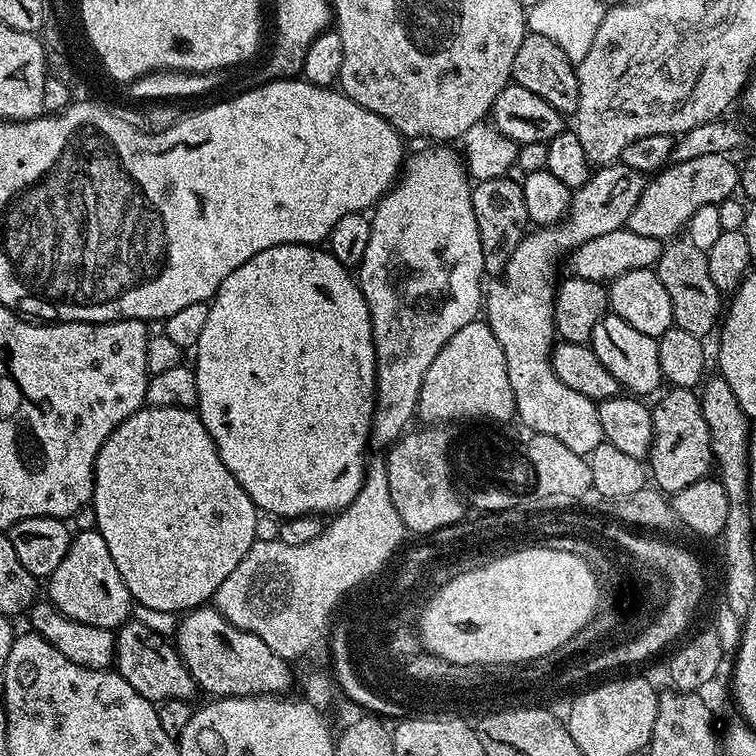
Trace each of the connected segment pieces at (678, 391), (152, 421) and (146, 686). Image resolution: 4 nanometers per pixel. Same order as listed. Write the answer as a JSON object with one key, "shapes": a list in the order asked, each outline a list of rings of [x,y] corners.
{"shapes":[[[[669,387],[667,391],[668,393],[657,404],[651,405],[654,438],[646,464],[650,469],[651,483],[661,492],[671,494],[678,490],[686,490],[686,486],[694,486],[694,482],[705,479],[711,473],[708,471],[713,471],[714,461],[710,442],[710,426],[706,426],[706,417],[702,415],[699,395],[690,388]]],[[[145,406],[139,408],[130,418],[126,418],[126,422],[122,422],[122,426],[114,429],[110,438],[106,438],[102,450],[98,450],[90,501],[91,508],[93,514],[96,515],[95,531],[100,532],[102,539],[106,541],[106,547],[110,549],[110,558],[114,558],[114,566],[118,566],[118,574],[122,574],[122,582],[126,582],[126,590],[130,590],[136,604],[146,606],[150,610],[187,614],[194,608],[207,605],[215,597],[218,586],[222,586],[222,582],[226,582],[226,577],[234,571],[234,566],[238,566],[238,562],[242,562],[242,558],[246,558],[250,546],[258,539],[256,504],[250,498],[250,494],[246,494],[246,490],[242,490],[242,486],[238,486],[238,478],[234,478],[234,474],[230,474],[230,470],[226,470],[226,462],[222,462],[206,426],[200,421],[199,415],[190,408],[150,408]]],[[[130,618],[126,623],[115,629],[116,634],[116,658],[115,671],[120,673],[142,698],[153,702],[166,700],[191,701],[192,695],[197,695],[198,689],[190,670],[182,662],[175,647],[165,637],[149,632],[141,620]]]]}

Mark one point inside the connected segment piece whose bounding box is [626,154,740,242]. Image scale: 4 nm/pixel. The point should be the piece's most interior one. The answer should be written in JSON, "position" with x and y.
{"position":[669,198]}

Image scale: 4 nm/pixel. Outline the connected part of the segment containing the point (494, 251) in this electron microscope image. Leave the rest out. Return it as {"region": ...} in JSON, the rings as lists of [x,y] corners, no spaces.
{"region":[[[511,175],[475,181],[472,189],[474,222],[478,222],[478,238],[482,242],[484,271],[489,277],[499,277],[504,271],[510,254],[518,250],[518,242],[529,231],[530,221],[526,210],[526,194],[519,179],[512,180]]]}

